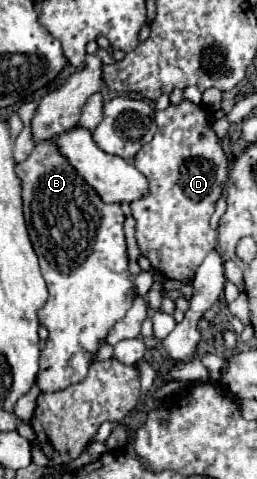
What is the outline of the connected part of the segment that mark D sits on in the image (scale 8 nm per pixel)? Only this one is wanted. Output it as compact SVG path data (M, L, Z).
M183 100L179 106L169 106L163 112L155 114L157 134L145 144L137 156L133 158L133 166L147 178L149 194L131 202L133 218L137 220L137 244L141 254L149 258L151 266L163 276L179 282L191 282L195 270L203 262L203 258L217 246L217 230L209 226L209 218L215 212L215 202L219 200L225 180L227 180L227 156L213 132L213 112L197 106L189 100Z

